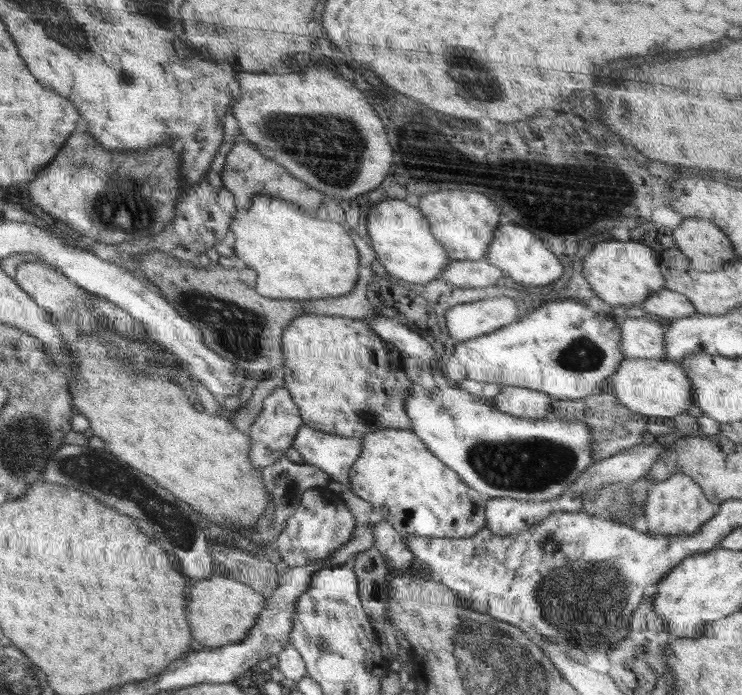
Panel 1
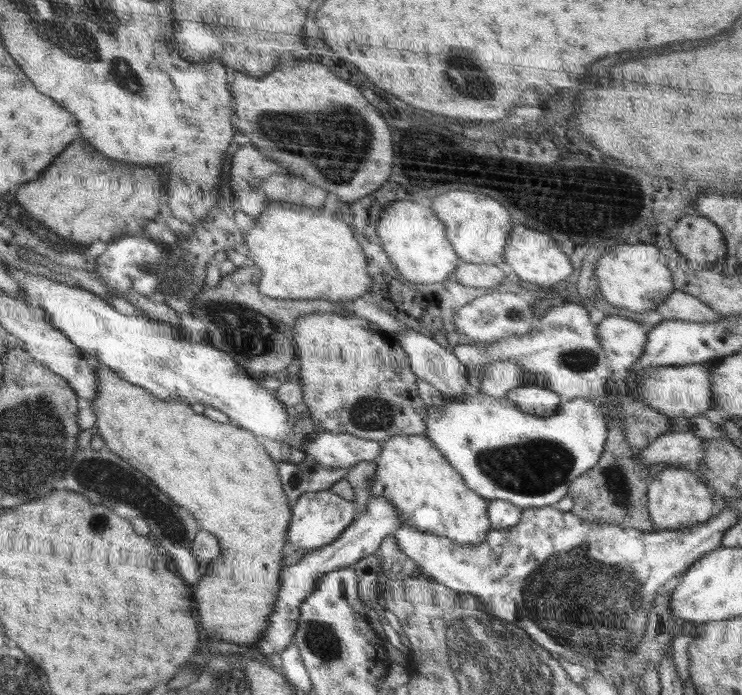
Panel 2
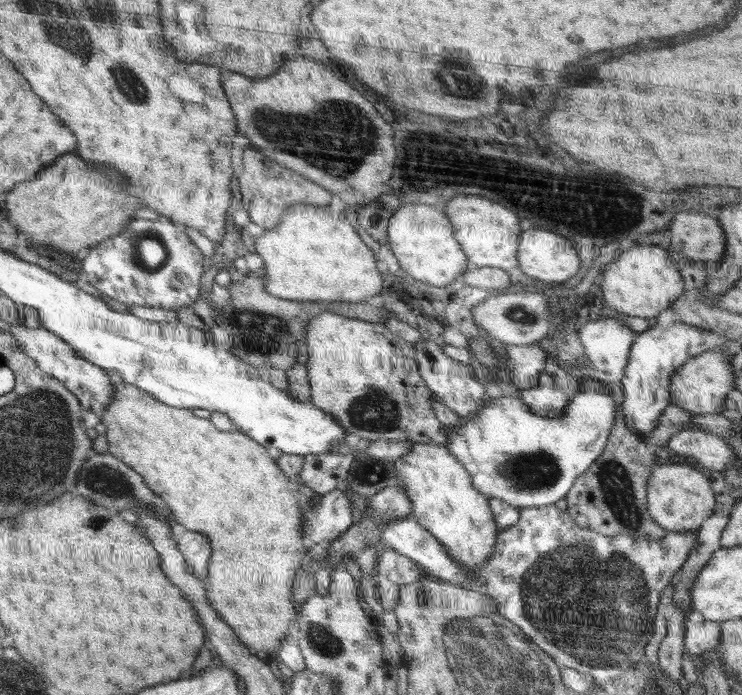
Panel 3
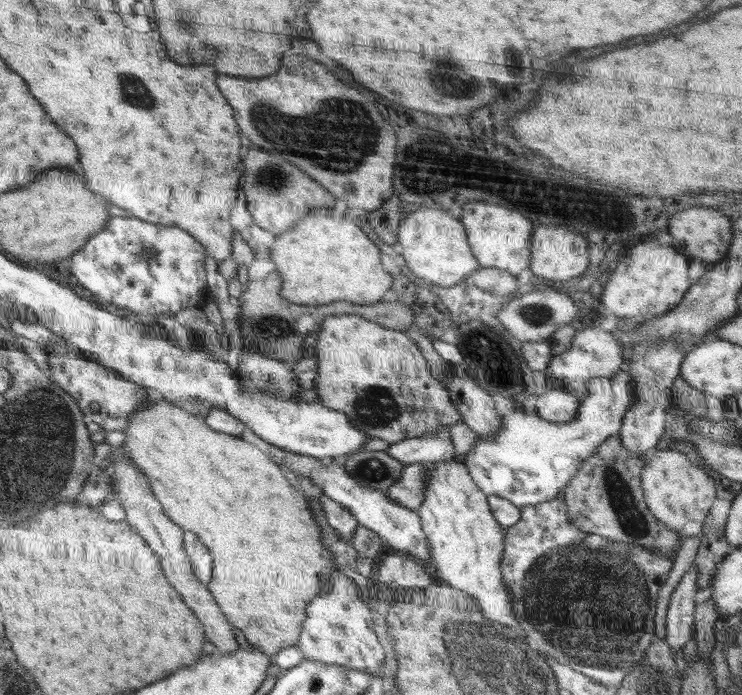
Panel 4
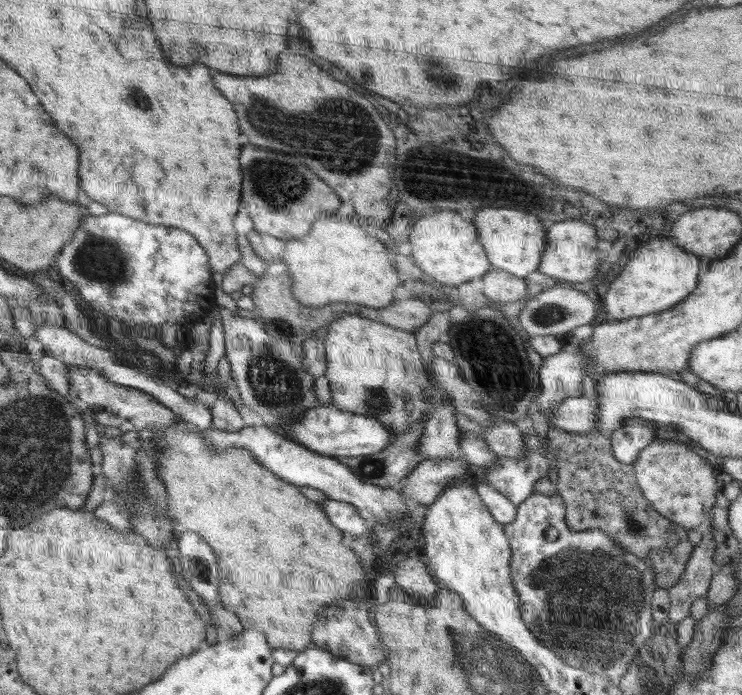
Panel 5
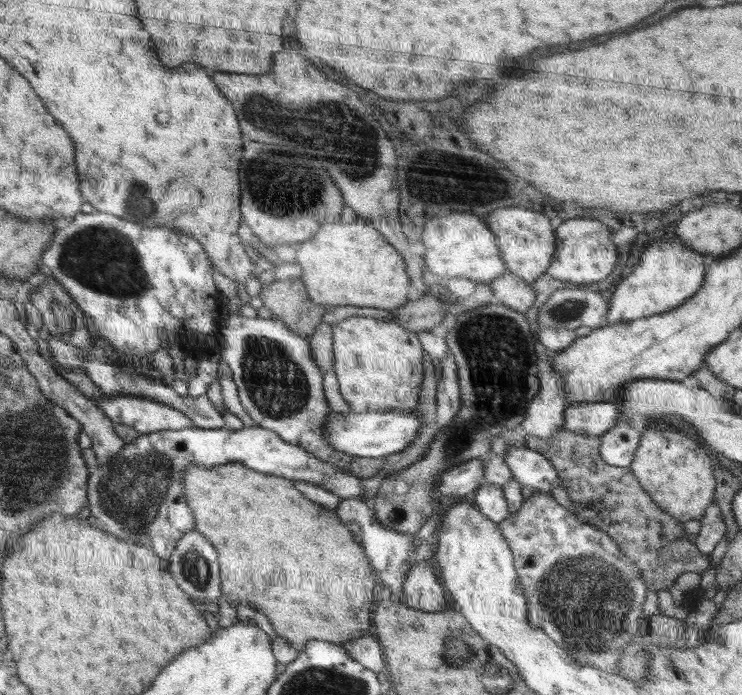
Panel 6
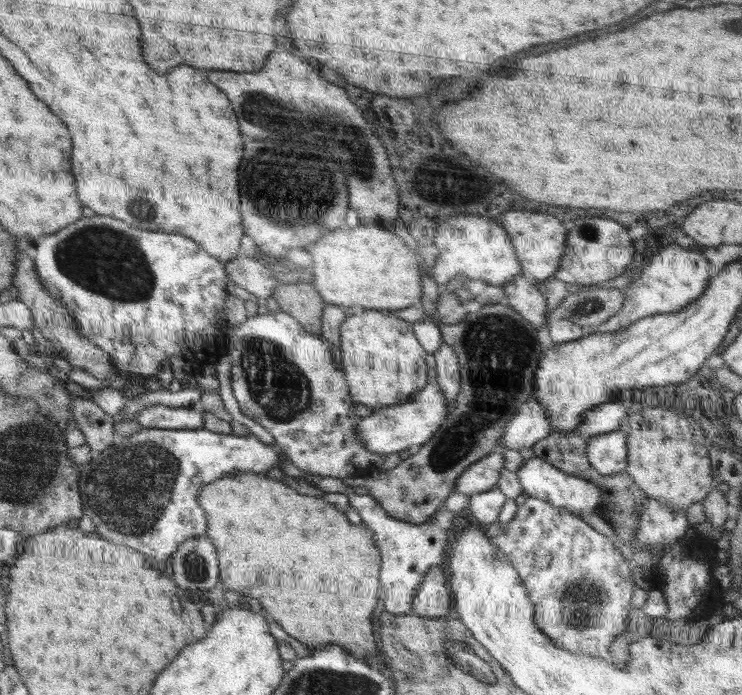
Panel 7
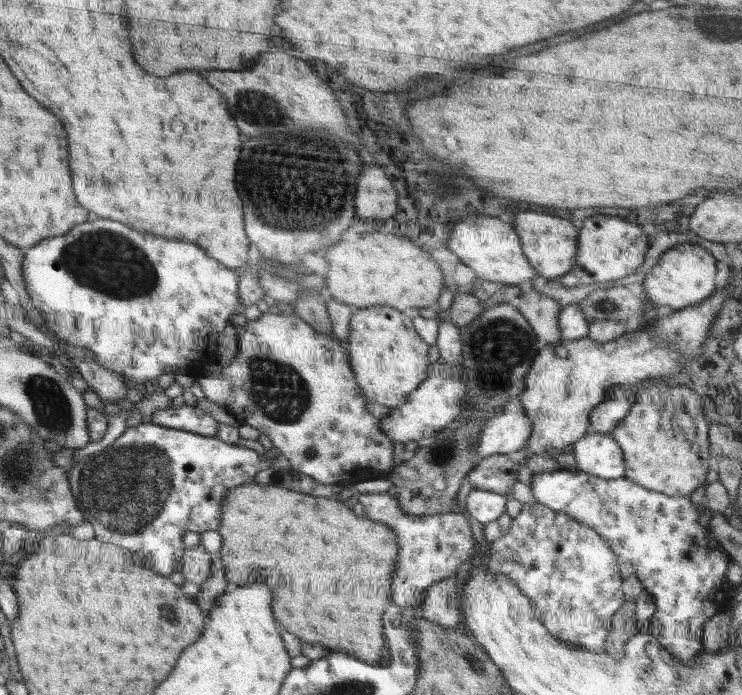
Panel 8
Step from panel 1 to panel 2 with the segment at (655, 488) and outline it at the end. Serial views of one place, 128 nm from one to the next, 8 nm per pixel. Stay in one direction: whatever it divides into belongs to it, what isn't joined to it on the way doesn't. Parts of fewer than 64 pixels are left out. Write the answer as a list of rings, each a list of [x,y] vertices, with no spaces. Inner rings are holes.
[[[669,465],[653,476],[647,491],[648,511],[655,531],[688,529],[711,520],[715,514],[712,490],[689,467]]]

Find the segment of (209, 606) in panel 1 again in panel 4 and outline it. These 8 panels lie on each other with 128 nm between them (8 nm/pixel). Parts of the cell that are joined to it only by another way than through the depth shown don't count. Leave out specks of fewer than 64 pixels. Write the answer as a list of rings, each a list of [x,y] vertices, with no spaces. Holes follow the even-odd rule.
[[[164,399],[150,402],[148,406],[144,406],[142,410],[134,412],[128,418],[128,424],[126,424],[126,428],[122,432],[125,434],[124,441],[119,448],[114,449],[110,454],[112,461],[118,455],[130,457],[132,463],[136,464],[138,469],[150,481],[150,487],[152,493],[154,493],[154,497],[161,503],[162,509],[170,520],[177,526],[180,526],[184,531],[196,534],[198,539],[206,545],[213,559],[212,578],[210,578],[207,588],[215,598],[216,604],[218,604],[222,612],[226,615],[231,627],[236,627],[243,631],[251,645],[258,645],[268,655],[275,655],[281,648],[297,646],[303,630],[303,622],[306,620],[305,610],[308,608],[308,604],[316,596],[324,594],[320,589],[320,579],[318,577],[324,575],[324,578],[327,576],[329,579],[330,575],[337,573],[336,558],[330,550],[327,550],[322,545],[321,529],[315,520],[311,510],[311,504],[309,504],[306,494],[302,493],[299,488],[294,488],[287,477],[282,475],[280,467],[262,452],[262,450],[258,449],[258,447],[240,439],[236,435],[228,435],[208,428],[203,419],[197,418],[188,407],[172,404]]]

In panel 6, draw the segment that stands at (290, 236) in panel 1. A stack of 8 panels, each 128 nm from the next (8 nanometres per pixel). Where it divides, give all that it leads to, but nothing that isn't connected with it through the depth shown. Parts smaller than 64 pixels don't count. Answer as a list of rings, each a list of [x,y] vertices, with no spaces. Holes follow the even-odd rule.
[[[362,219],[344,224],[324,224],[308,242],[294,244],[296,260],[302,268],[300,280],[310,301],[333,306],[371,307],[385,311],[405,306],[408,302],[410,277],[400,252],[386,242],[384,235]]]

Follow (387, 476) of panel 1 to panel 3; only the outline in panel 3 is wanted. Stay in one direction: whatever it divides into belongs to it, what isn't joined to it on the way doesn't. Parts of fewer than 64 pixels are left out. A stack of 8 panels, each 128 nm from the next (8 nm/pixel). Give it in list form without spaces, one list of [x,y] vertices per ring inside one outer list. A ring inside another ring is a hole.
[[[416,442],[406,456],[394,460],[394,474],[392,483],[402,485],[403,490],[412,502],[411,516],[431,536],[440,540],[444,551],[460,567],[467,569],[470,575],[479,576],[479,571],[488,563],[496,546],[499,529],[496,525],[493,512],[490,509],[490,497],[480,493],[474,485],[468,471],[458,462],[458,459],[444,446],[438,444],[424,444]]]

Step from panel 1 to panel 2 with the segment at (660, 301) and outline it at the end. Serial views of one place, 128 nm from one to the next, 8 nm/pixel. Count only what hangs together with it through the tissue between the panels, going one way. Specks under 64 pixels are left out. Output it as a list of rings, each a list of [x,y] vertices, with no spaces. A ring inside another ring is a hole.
[[[674,290],[655,311],[662,316],[663,320],[718,322],[725,318],[724,315],[709,308],[704,301],[679,290]]]

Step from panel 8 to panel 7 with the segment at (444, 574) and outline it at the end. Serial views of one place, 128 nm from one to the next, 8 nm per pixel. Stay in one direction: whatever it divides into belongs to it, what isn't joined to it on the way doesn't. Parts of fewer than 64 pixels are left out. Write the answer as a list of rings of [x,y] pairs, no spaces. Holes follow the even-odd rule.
[[[224,356],[220,358],[220,362],[215,365],[216,376],[219,382],[219,394],[224,403],[226,412],[232,416],[233,420],[237,420],[240,424],[243,424],[248,428],[250,434],[256,436],[262,444],[270,444],[274,446],[274,437],[257,422],[254,422],[252,418],[248,418],[239,408],[239,404],[236,397],[233,394],[232,386],[230,386],[230,358]],[[280,453],[280,458],[282,458],[282,461],[280,461],[281,470],[285,473],[285,476],[302,477],[302,479],[314,483],[325,492],[344,493],[348,491],[349,507],[358,512],[362,517],[362,524],[372,530],[375,535],[374,543],[376,543],[381,555],[379,579],[385,610],[393,615],[412,613],[412,602],[414,602],[416,588],[420,586],[420,582],[424,580],[431,567],[445,568],[450,536],[454,538],[458,534],[458,530],[456,530],[457,516],[452,511],[441,508],[433,518],[429,518],[423,524],[403,522],[389,516],[370,493],[360,496],[349,490],[345,480],[332,478],[332,476],[308,474],[308,472],[296,468],[290,457],[284,455],[284,453]]]

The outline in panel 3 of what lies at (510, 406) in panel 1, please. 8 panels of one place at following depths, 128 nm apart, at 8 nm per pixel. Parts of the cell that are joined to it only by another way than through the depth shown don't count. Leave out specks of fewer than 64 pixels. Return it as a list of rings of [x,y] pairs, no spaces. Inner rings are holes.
[[[544,369],[540,372],[537,386],[520,390],[518,398],[527,404],[530,412],[548,418],[563,416],[566,412],[570,398],[560,388],[555,388],[554,379],[555,374]]]

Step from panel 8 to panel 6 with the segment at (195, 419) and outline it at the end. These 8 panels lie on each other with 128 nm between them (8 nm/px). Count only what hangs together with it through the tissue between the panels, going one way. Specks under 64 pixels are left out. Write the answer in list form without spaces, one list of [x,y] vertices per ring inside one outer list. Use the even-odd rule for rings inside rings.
[[[116,394],[94,400],[94,403],[112,424],[125,424],[140,434],[193,426],[192,419],[178,409],[152,399]]]

